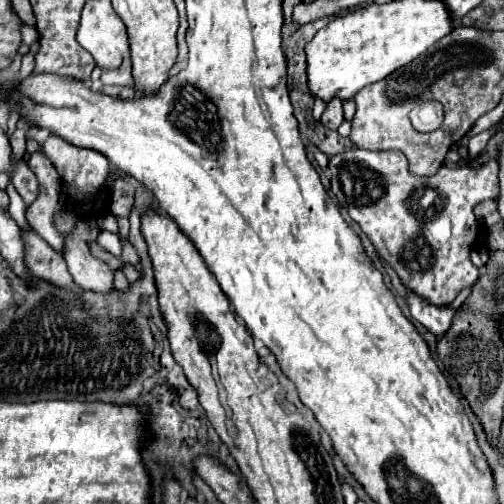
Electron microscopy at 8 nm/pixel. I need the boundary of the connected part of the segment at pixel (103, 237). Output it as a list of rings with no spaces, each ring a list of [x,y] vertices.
[[[100,231],[98,237],[96,237],[96,243],[100,247],[104,247],[106,251],[110,251],[112,255],[120,257],[120,239],[116,233],[110,233],[110,231]]]

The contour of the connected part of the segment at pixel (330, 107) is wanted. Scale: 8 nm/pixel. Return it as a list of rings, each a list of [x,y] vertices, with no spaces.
[[[334,97],[334,101],[330,101],[328,105],[326,105],[326,111],[322,113],[322,123],[328,127],[328,129],[338,129],[338,125],[342,123],[342,101],[336,101],[336,97]]]

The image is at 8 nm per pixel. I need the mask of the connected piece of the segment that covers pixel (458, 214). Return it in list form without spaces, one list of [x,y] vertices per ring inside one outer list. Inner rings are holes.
[[[348,149],[348,153],[338,153],[336,157],[330,157],[330,163],[328,163],[328,169],[330,169],[330,183],[332,183],[332,193],[336,195],[338,199],[338,205],[344,205],[348,215],[362,227],[362,231],[368,235],[368,239],[374,243],[376,251],[396,269],[396,273],[400,275],[400,281],[402,285],[410,287],[414,293],[418,293],[420,297],[428,299],[432,305],[446,305],[446,303],[452,303],[454,297],[460,293],[462,287],[466,285],[472,285],[476,279],[478,279],[478,267],[470,261],[470,253],[480,245],[482,241],[482,227],[480,223],[476,221],[476,215],[474,215],[474,207],[482,201],[482,199],[494,199],[498,197],[498,159],[492,159],[480,167],[458,167],[458,169],[450,169],[446,165],[442,165],[432,177],[420,177],[420,175],[414,175],[408,171],[408,161],[404,157],[404,153],[400,151],[362,151],[362,149]]]

